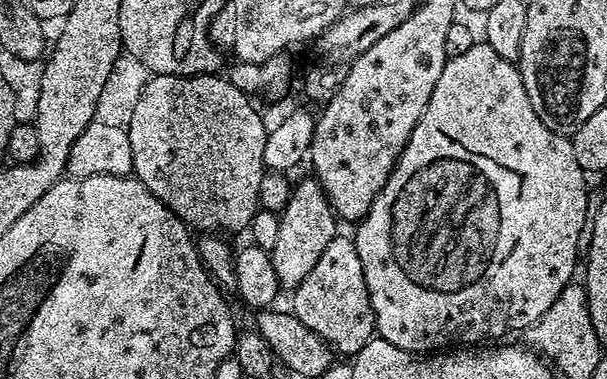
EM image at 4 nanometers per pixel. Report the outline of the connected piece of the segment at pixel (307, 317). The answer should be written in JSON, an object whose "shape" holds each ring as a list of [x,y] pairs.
{"shape":[[[343,233],[336,234],[335,239],[325,245],[325,253],[321,253],[317,265],[313,265],[309,277],[305,277],[305,281],[293,289],[292,295],[295,296],[289,304],[291,314],[301,321],[301,325],[307,325],[317,337],[324,339],[336,356],[353,357],[376,334],[373,305],[369,301],[369,289],[365,285],[365,273],[361,257],[357,257],[354,238],[347,236],[346,239]]]}

